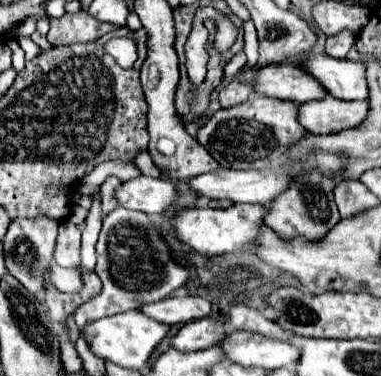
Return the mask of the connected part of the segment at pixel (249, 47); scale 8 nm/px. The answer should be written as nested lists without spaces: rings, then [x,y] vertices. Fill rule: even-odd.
[[[252,21],[244,23],[244,53],[248,57],[248,67],[256,65],[258,61],[258,39],[256,39],[256,29]]]

